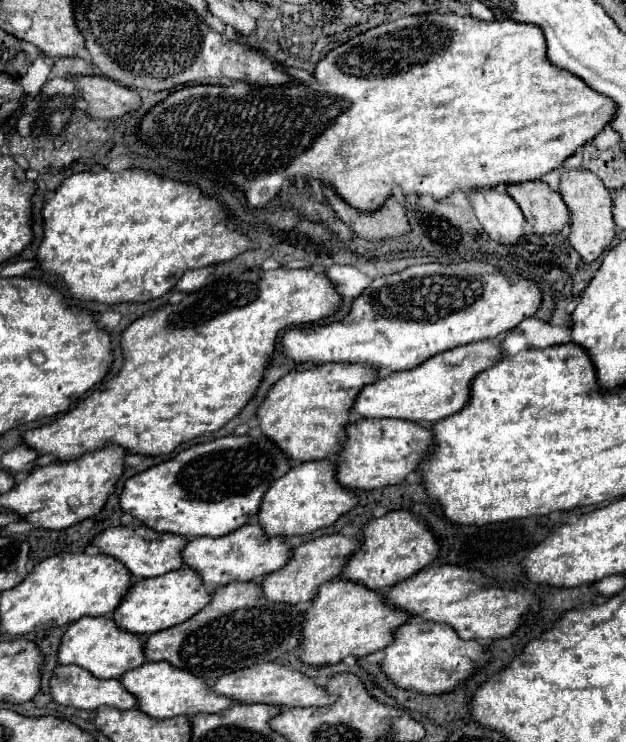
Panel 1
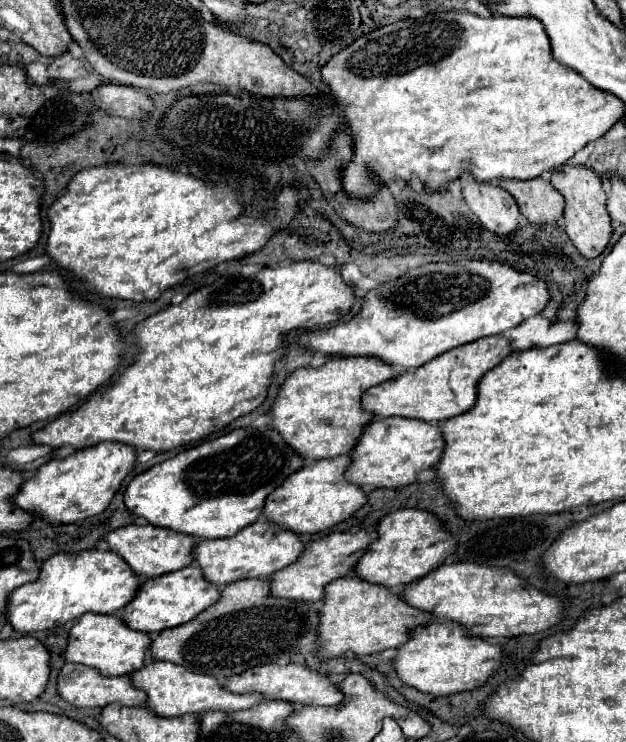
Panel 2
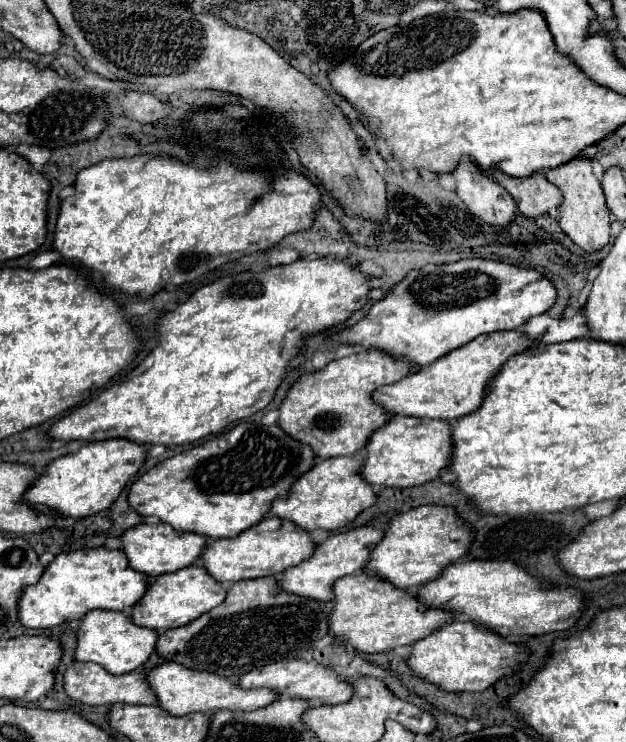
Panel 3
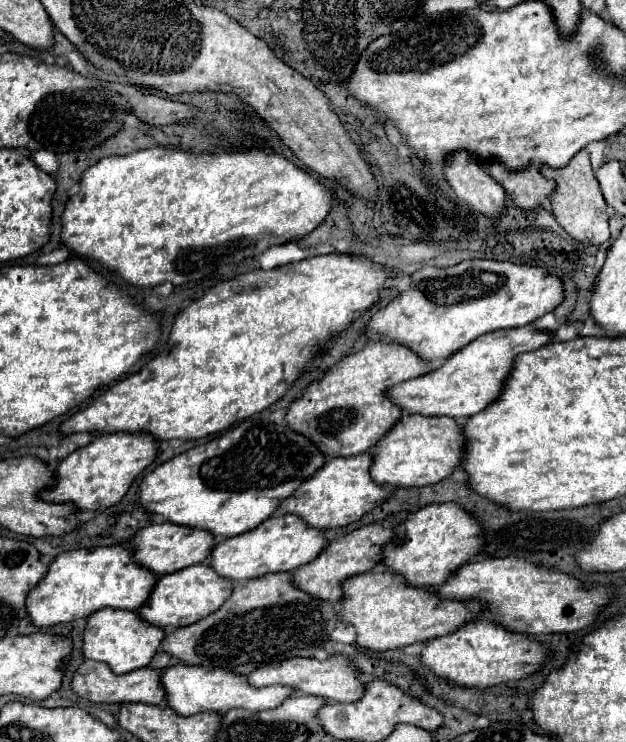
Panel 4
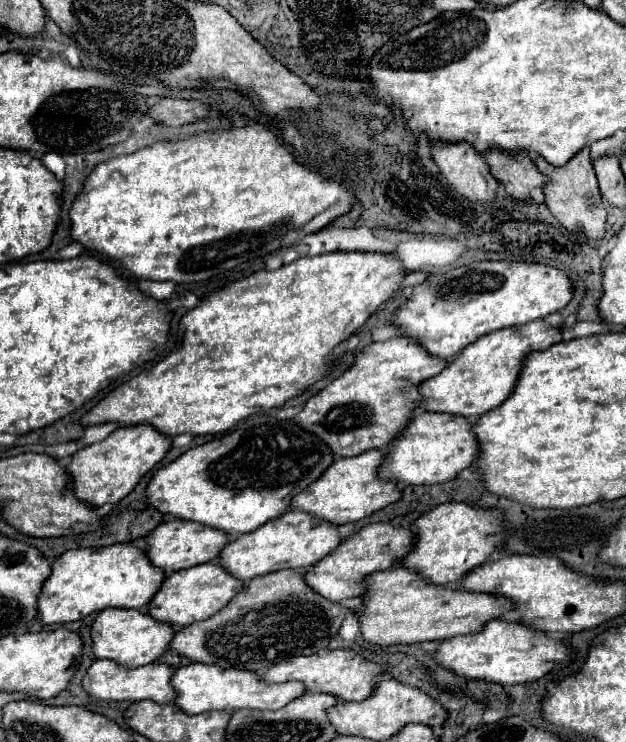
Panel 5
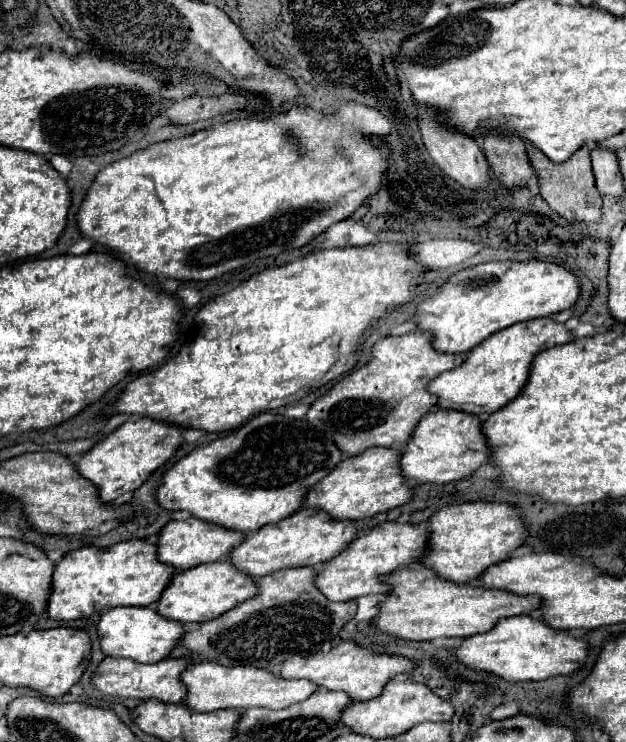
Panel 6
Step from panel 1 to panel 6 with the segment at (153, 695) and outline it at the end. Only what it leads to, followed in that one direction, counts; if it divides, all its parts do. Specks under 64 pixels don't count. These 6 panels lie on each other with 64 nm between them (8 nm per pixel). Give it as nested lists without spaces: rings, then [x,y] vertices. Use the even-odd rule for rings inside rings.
[[[198,662],[182,674],[182,682],[188,686],[186,704],[196,712],[214,712],[222,708],[288,708],[292,704],[304,702],[318,688],[310,680],[284,680],[270,670],[252,666],[220,666],[212,662]]]

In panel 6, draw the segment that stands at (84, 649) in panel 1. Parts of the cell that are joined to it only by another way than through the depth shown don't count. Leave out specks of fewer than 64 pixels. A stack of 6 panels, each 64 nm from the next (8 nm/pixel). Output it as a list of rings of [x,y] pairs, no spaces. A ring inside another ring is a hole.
[[[120,606],[102,614],[98,632],[100,646],[106,656],[132,658],[136,662],[152,664],[170,656],[172,648],[184,636],[184,626],[176,624],[176,620],[164,620],[164,616],[160,616],[154,608],[148,606]]]

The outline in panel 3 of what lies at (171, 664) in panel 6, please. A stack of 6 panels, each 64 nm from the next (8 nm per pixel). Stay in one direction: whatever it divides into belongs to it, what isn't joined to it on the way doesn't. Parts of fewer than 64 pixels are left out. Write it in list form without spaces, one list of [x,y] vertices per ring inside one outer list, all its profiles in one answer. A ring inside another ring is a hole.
[[[74,662],[64,676],[64,688],[66,694],[76,700],[76,702],[84,702],[90,706],[96,704],[156,704],[156,694],[152,694],[152,688],[148,684],[146,672],[130,672],[130,674],[122,674],[122,676],[114,676],[110,672],[106,672],[100,664],[92,664],[92,662]]]

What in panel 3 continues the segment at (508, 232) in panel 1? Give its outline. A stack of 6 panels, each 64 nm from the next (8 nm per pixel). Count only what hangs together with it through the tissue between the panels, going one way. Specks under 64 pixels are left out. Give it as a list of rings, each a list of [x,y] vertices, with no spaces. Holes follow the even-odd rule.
[[[468,156],[460,160],[456,166],[456,172],[452,172],[456,178],[456,192],[464,200],[464,204],[470,208],[472,214],[480,216],[486,224],[492,226],[506,226],[516,216],[516,202],[514,198],[500,188],[488,174],[480,172]]]

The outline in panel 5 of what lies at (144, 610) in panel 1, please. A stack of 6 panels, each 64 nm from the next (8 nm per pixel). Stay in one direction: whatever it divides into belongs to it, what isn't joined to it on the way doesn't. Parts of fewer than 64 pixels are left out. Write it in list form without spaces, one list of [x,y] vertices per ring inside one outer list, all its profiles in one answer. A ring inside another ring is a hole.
[[[206,562],[198,564],[186,570],[172,572],[166,576],[160,592],[152,598],[148,604],[148,614],[160,622],[168,622],[172,626],[188,626],[198,620],[206,620],[220,612],[228,602],[244,590],[244,582],[234,578],[230,572],[226,572],[218,562]]]

